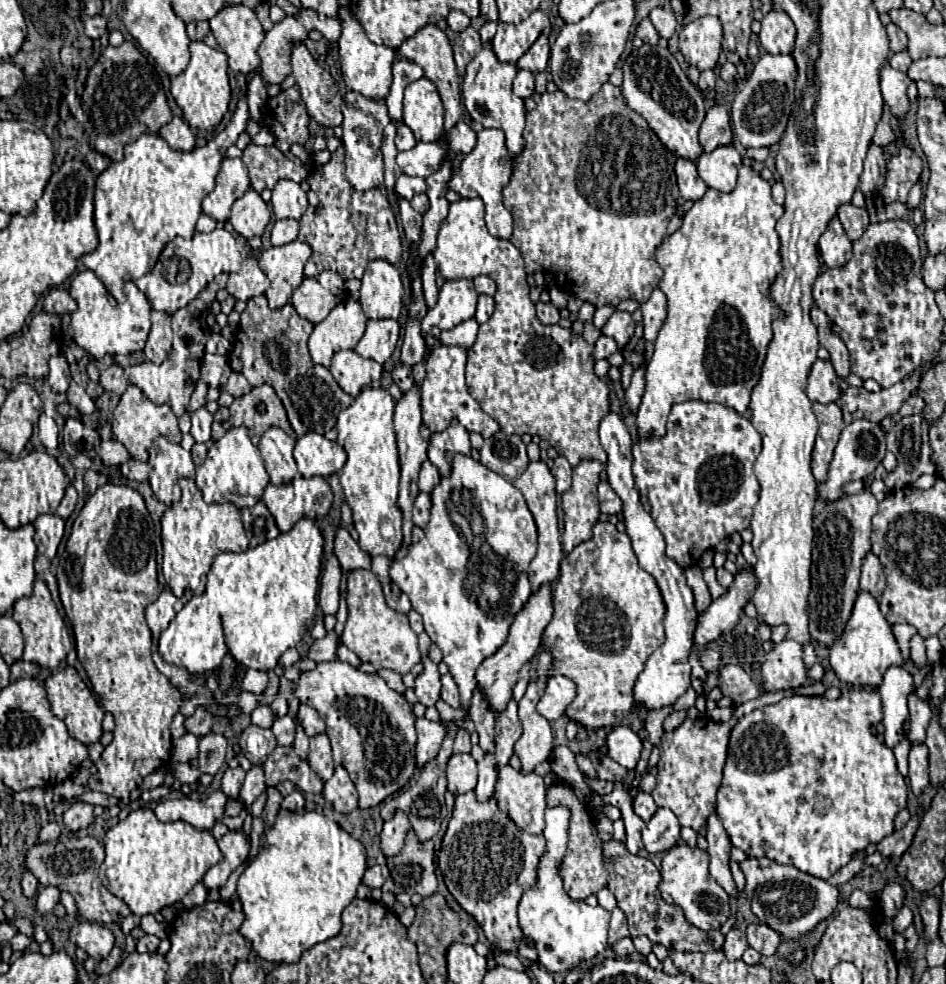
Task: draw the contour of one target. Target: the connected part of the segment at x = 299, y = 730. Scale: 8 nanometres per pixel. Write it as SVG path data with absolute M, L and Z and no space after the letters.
M294 716L294 720L296 720L296 740L294 740L294 748L296 748L296 752L298 752L300 758L306 758L306 754L308 754L308 736L306 736L304 728L300 726L300 722L298 722L296 716Z

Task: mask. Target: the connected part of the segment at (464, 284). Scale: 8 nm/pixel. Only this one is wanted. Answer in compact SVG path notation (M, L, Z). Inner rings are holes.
M470 278L446 280L438 292L436 306L428 310L422 322L424 336L432 326L438 326L440 330L450 330L456 324L472 318L476 312L476 300L478 292L474 290L474 282Z

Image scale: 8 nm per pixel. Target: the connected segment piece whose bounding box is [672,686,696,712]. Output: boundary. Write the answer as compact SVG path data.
M690 686L688 692L676 700L676 704L672 706L672 710L674 710L674 712L678 712L678 710L688 710L688 708L694 704L694 700L696 700L696 692L694 692L692 686Z

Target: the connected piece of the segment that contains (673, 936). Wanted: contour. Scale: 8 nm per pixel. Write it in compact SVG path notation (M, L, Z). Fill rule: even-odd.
M610 840L604 844L604 862L610 872L608 890L612 890L612 894L618 900L618 906L628 916L628 926L630 926L632 938L646 934L652 942L660 942L666 948L688 950L688 952L712 952L712 950L720 950L724 946L722 932L718 932L718 930L706 932L706 930L700 930L700 928L688 924L678 906L670 906L660 898L660 892L658 892L660 872L650 860L646 860L642 856L634 856L626 850L626 846L622 842Z

